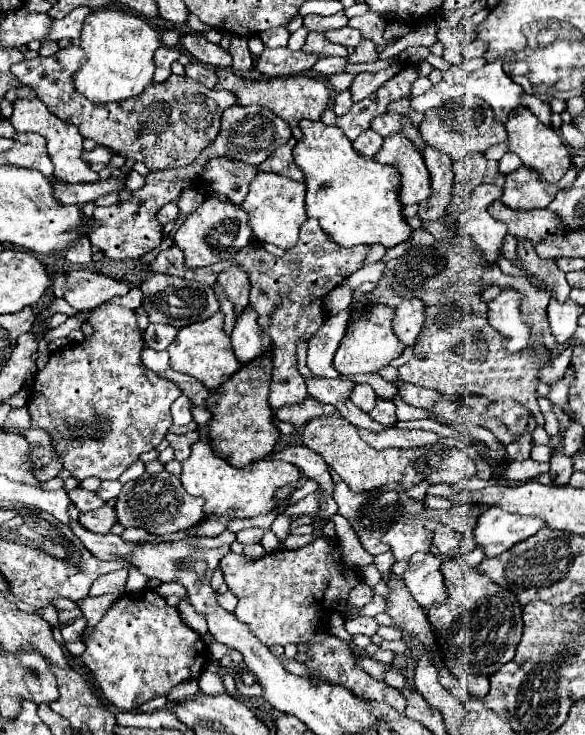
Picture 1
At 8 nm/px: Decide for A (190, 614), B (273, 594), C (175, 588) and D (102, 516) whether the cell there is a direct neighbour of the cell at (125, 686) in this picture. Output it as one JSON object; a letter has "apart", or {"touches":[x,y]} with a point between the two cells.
{"A":{"touches":[187,623]},"B":"apart","C":{"touches":[159,594]},"D":"apart"}

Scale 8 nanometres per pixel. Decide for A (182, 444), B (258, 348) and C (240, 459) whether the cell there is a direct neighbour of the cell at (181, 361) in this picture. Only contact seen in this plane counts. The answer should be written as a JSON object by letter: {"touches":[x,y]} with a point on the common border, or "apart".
{"A":"apart","B":{"touches":[233,352]},"C":{"touches":[227,379]}}

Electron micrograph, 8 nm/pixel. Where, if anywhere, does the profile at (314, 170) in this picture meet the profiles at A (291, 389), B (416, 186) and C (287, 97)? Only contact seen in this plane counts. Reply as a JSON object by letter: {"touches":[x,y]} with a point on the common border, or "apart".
{"A":{"touches":[331,238]},"B":{"touches":[396,172]},"C":{"touches":[299,126]}}

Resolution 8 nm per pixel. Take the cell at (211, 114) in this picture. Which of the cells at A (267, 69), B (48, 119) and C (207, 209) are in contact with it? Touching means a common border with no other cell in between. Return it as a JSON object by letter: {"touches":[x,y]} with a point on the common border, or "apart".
{"A":"apart","B":{"touches":[60,117]},"C":"apart"}

